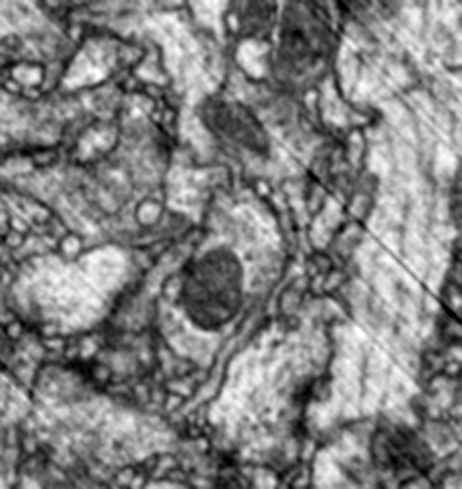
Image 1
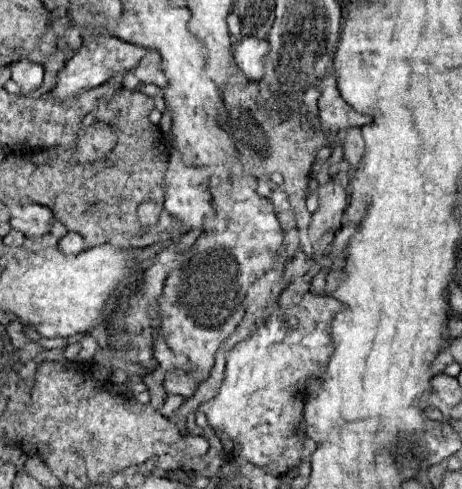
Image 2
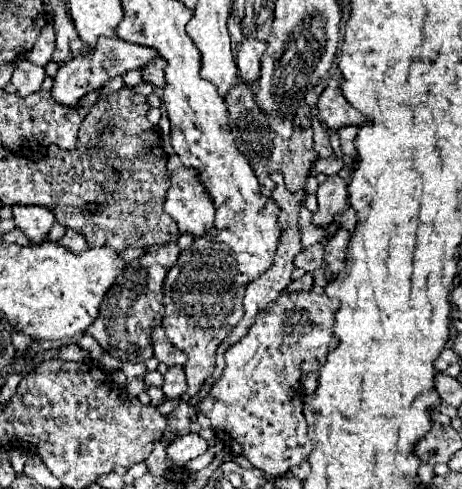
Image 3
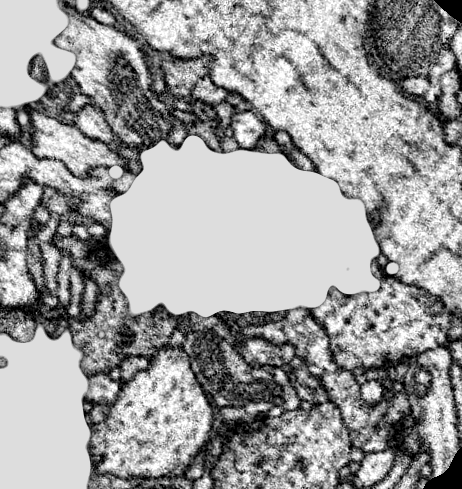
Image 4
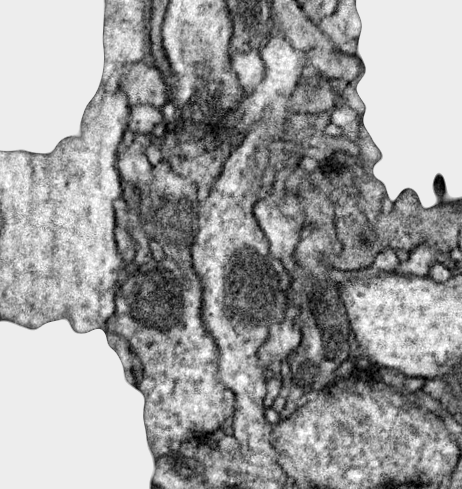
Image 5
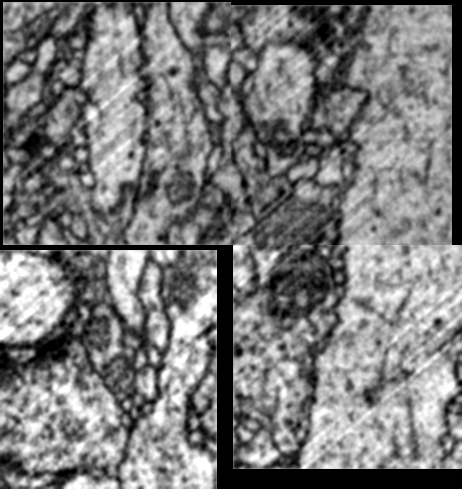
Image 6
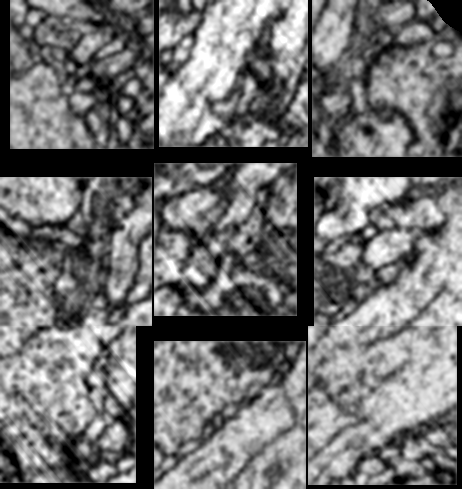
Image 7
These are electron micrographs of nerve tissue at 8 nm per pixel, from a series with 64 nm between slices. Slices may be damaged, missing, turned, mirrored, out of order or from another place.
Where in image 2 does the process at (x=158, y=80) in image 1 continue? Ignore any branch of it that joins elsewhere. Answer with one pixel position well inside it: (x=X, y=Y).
(x=148, y=71)

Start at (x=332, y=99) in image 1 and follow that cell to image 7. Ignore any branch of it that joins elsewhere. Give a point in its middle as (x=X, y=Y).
(x=422, y=213)

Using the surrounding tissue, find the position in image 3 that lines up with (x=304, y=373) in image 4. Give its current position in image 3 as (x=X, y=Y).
(x=170, y=379)

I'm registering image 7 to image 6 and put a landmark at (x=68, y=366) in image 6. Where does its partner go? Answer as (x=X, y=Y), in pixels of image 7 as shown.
(x=40, y=266)

